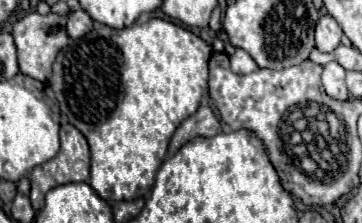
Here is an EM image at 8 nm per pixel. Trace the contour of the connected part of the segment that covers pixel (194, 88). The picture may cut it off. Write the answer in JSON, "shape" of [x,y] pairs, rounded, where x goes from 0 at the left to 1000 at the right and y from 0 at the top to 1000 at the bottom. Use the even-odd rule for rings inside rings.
{"shape":[[[414,81],[398,108],[370,108],[337,135],[271,117],[221,179],[193,179],[193,215],[171,215],[149,269],[138,386],[155,422],[166,502],[182,511],[243,628],[254,691],[246,825],[287,897],[370,897],[409,879],[425,789],[459,700],[464,637],[497,547],[552,475],[575,395],[575,278],[586,206],[525,135],[448,90]]]}

